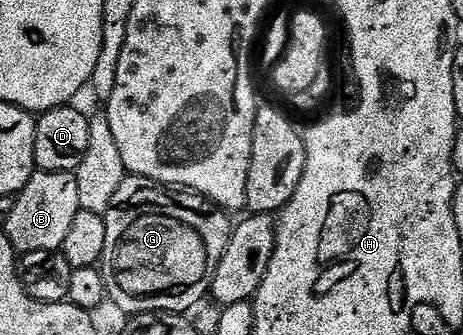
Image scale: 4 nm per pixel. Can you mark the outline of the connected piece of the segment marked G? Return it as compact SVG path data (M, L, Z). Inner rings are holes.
M131 174L125 175L103 217L106 222L106 250L102 250L102 258L98 267L104 279L104 291L107 299L109 301L113 300L122 311L140 312L136 314L176 314L172 312L184 312L187 308L190 308L190 310L195 309L201 303L199 300L207 295L208 289L211 289L214 270L230 242L234 227L233 221L228 221L230 219L229 213L225 209L218 208L215 204L205 200L203 196L197 196L195 192L173 188L167 184L159 184L153 180Z

